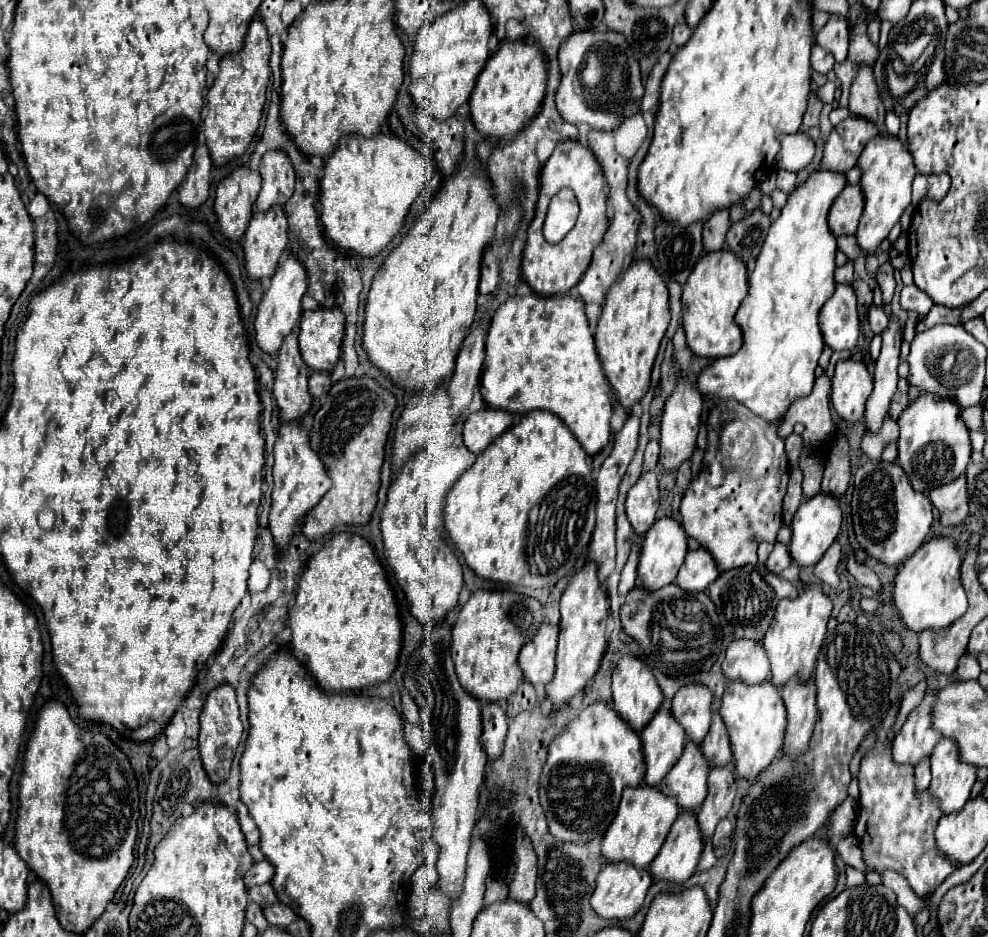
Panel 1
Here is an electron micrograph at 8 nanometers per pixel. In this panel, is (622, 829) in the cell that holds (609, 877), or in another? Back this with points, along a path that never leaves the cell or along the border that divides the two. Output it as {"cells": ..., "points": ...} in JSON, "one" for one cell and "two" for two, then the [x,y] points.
{"cells":"two","points":[[607,862],[629,862],[631,865],[633,865],[633,867],[635,867],[635,869],[648,870]]}

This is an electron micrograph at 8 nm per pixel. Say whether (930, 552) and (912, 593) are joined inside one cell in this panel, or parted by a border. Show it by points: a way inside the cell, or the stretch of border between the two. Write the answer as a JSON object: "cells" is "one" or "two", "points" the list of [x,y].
{"cells":"one","points":[[925,563]]}

